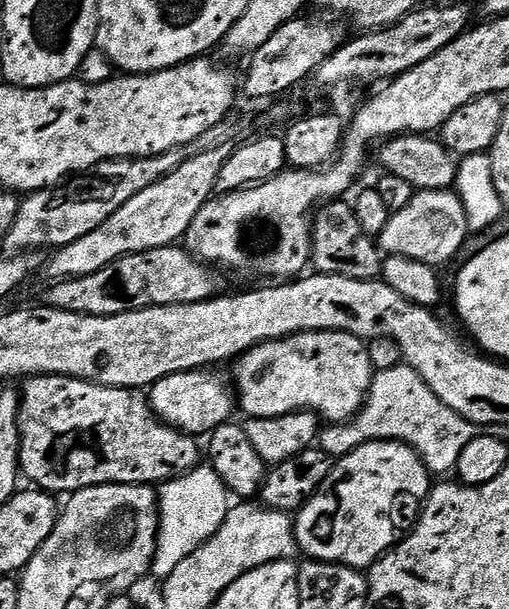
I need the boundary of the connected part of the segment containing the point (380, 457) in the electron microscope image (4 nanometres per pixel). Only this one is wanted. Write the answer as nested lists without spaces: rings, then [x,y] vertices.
[[[366,441],[334,464],[331,475],[319,491],[295,517],[295,532],[300,552],[315,561],[335,561],[352,569],[368,570],[384,557],[394,545],[404,541],[417,523],[431,488],[431,473],[421,456],[404,441]]]

